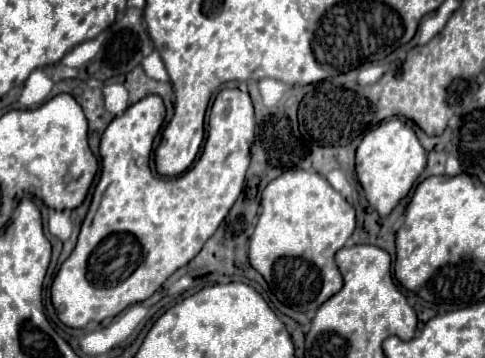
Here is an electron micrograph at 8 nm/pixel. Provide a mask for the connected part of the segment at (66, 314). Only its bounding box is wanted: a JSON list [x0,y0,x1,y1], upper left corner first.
[52,88,254,328]

